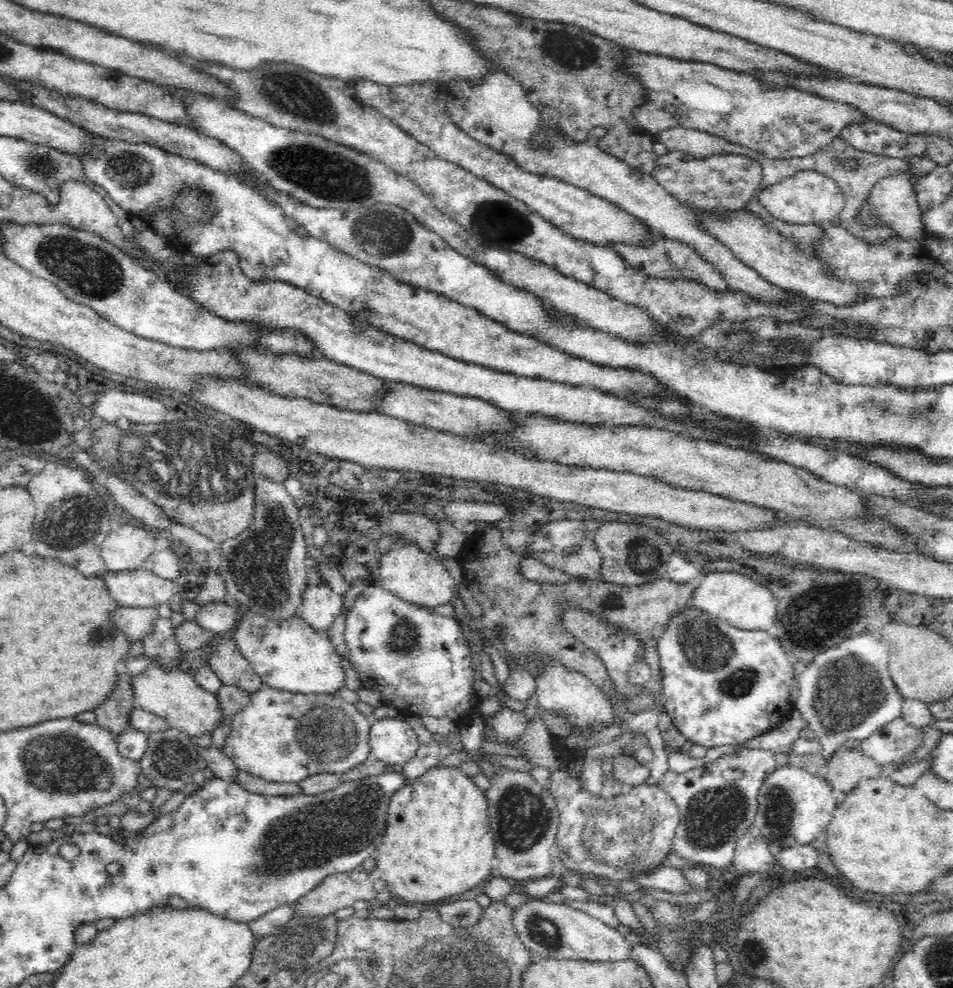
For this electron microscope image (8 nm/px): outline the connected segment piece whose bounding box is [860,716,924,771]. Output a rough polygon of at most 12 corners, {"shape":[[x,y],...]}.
{"shape":[[900,716],[861,740],[861,751],[890,771],[923,743]]}

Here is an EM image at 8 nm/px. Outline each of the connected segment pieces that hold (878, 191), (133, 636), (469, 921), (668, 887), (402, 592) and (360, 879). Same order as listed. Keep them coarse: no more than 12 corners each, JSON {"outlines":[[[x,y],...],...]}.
{"outlines":[[[907,176],[871,188],[868,229],[889,229],[904,241],[925,235]],[[118,607],[114,621],[143,642],[160,616],[155,608]],[[455,900],[437,909],[442,921],[476,927],[484,908],[476,900]],[[661,866],[636,883],[672,894],[696,892],[681,870]],[[396,543],[378,559],[378,584],[436,608],[456,593],[436,554]],[[362,866],[328,876],[298,901],[298,914],[329,916],[376,901]]]}

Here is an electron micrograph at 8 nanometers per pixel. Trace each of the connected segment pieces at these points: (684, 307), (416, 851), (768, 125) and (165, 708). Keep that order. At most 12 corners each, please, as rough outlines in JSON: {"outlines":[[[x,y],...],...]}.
{"outlines":[[[199,60],[238,110],[382,161],[483,245],[524,252],[679,336],[798,306],[652,279],[567,237],[357,99],[290,64]],[[437,765],[393,794],[376,869],[431,907],[496,864],[485,793]],[[629,51],[653,136],[767,159],[818,152],[859,108],[752,74]],[[192,673],[134,677],[135,705],[192,738],[232,724]]]}

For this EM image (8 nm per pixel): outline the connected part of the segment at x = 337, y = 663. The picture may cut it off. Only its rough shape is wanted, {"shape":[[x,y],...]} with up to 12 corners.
{"shape":[[244,609],[233,640],[288,692],[338,695],[342,657],[326,631]]}

